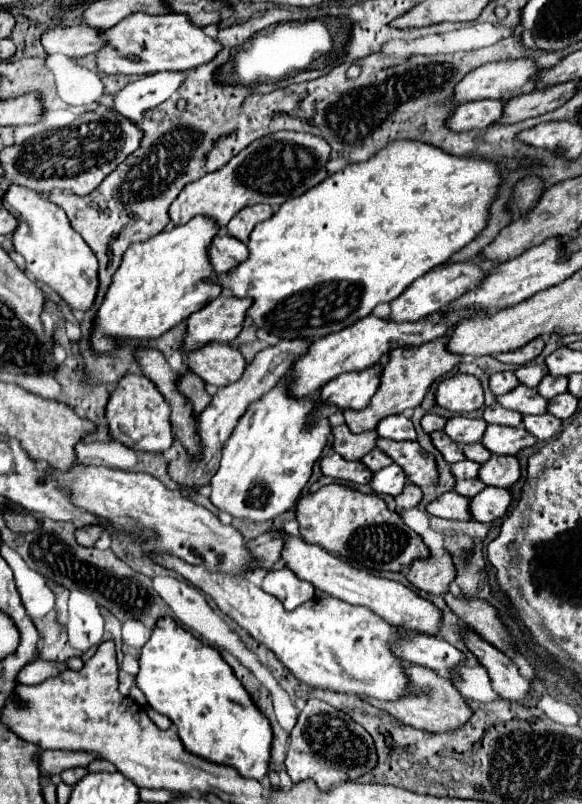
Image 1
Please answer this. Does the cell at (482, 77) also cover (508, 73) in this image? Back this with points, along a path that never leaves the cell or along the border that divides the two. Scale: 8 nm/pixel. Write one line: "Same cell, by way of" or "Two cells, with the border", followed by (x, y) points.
Same cell, by way of (495, 73)

